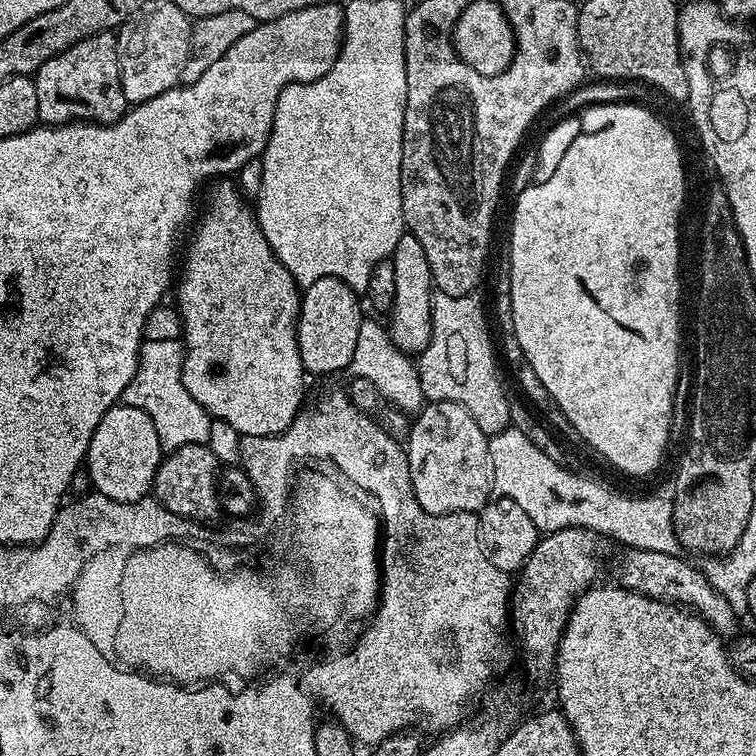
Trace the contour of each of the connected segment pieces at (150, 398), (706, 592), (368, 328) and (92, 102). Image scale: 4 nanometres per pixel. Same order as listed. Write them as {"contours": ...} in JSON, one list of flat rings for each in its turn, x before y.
{"contours":[[[144,340,140,346,140,357,134,370,134,378,130,378,130,384,126,386,122,397,123,403,138,407,150,416,164,450,190,444,208,444,214,427,212,417,203,406,194,402,194,398,190,398,190,390,186,390,182,382,183,361,184,346,180,340]],[[627,548,622,554,624,555,621,556,618,562,618,574,624,579,621,580,623,587,640,592,652,599,689,606,697,612,697,615,703,617,715,629,717,635,722,638,731,637,737,631,735,628,738,614,726,602,726,598,722,598,710,586,709,580,697,565,696,567,692,566,684,560,685,557,664,554,662,551]],[[365,319,358,330,358,342,354,345,354,356,350,372,361,376,368,384,373,384,380,391,384,400,389,400,396,408,404,412,416,414,426,404,426,393,420,381,419,367,414,363,409,353,398,350,388,335,388,329,383,323]],[[99,32,80,40,62,54,51,56,34,74,38,90,39,123,44,126,91,122,115,124,128,111,128,102,119,74,117,37,112,32]]]}

